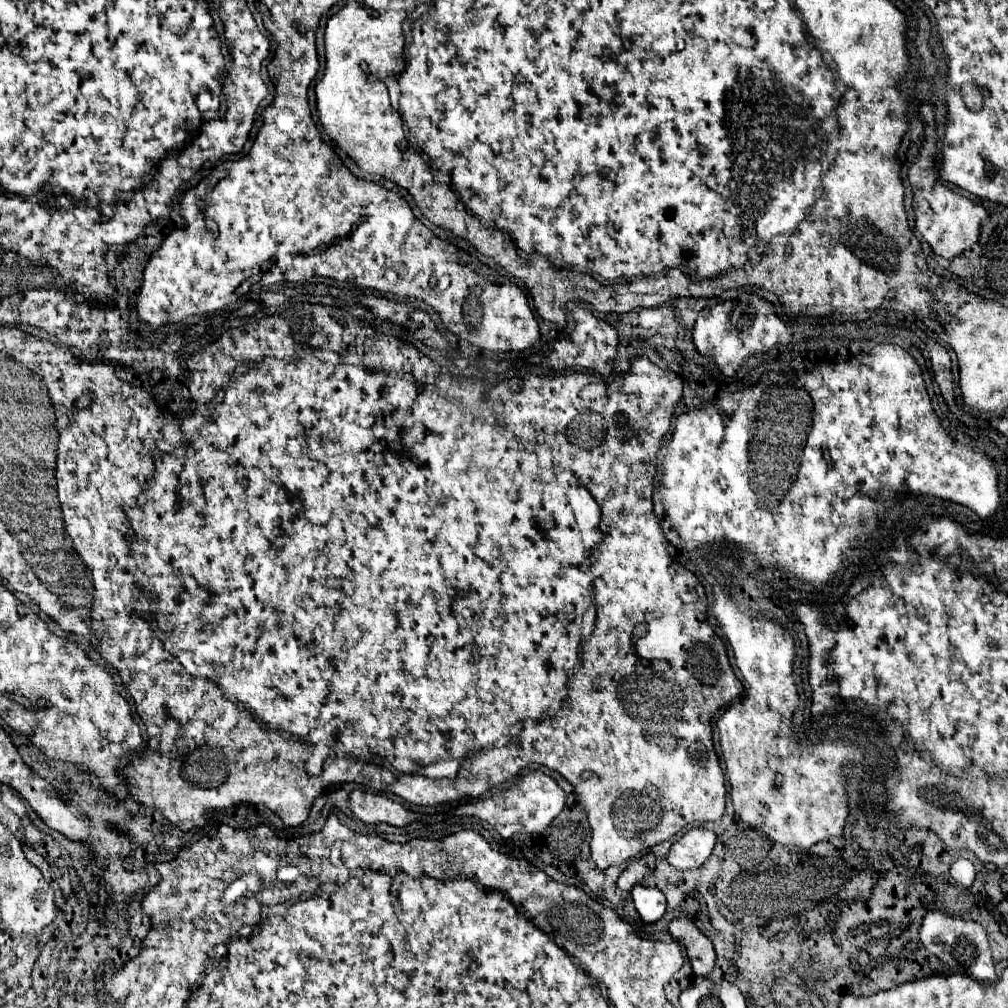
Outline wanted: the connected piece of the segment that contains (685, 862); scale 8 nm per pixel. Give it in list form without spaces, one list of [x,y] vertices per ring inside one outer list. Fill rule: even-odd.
[[[696,827],[682,835],[668,855],[668,863],[676,869],[694,869],[700,867],[712,853],[716,845],[716,835],[710,829]]]

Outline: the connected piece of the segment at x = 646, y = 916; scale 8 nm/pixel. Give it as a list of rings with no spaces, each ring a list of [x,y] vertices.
[[[636,885],[632,889],[634,905],[644,923],[656,923],[666,913],[666,897],[658,889]]]

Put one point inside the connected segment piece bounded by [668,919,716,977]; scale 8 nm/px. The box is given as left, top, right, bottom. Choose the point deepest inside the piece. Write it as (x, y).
(699, 949)

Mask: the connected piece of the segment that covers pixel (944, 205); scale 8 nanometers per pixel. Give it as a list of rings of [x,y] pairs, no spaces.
[[[936,175],[924,177],[924,181],[920,181],[920,191],[922,191],[922,197],[930,203],[930,211],[916,215],[916,229],[924,237],[924,241],[932,247],[932,251],[940,257],[952,259],[952,257],[960,255],[962,251],[970,249],[978,241],[980,223],[988,217],[984,207],[976,205],[968,197],[944,187]]]

